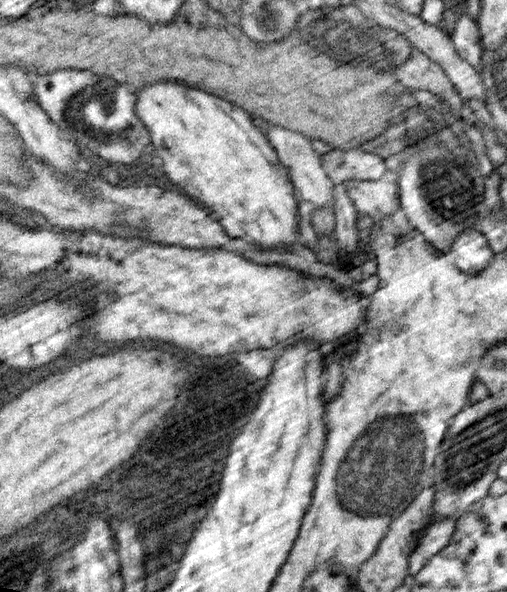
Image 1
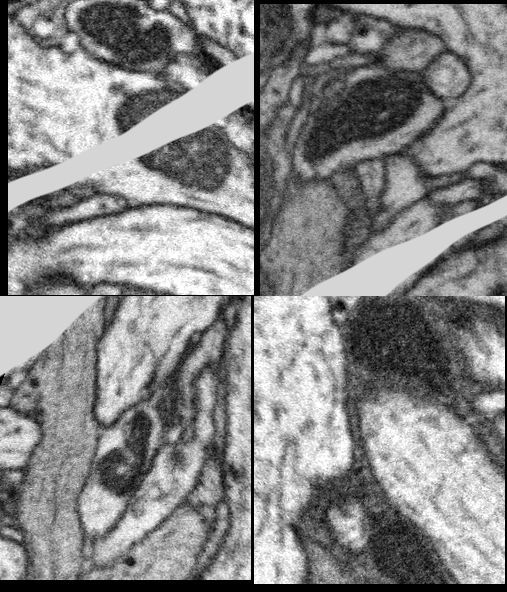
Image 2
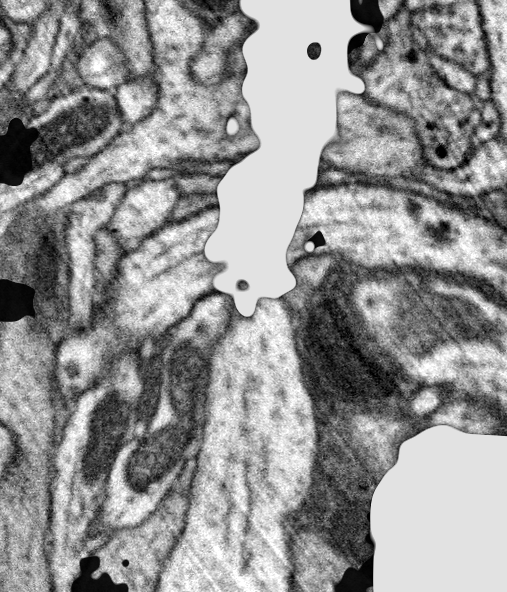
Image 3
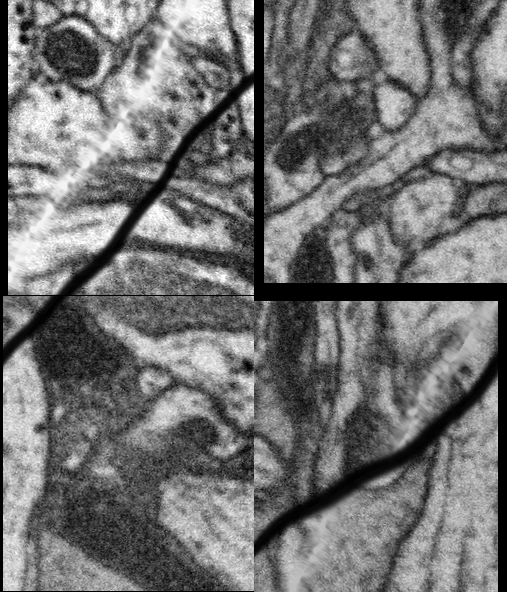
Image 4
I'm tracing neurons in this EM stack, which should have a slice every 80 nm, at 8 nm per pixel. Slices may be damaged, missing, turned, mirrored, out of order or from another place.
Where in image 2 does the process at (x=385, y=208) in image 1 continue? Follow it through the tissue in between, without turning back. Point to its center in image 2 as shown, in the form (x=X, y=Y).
(x=407, y=184)

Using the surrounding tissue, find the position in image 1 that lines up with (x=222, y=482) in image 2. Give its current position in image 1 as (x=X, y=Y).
(x=68, y=219)

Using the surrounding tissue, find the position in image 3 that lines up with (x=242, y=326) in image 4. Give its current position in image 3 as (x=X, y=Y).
(x=494, y=340)

